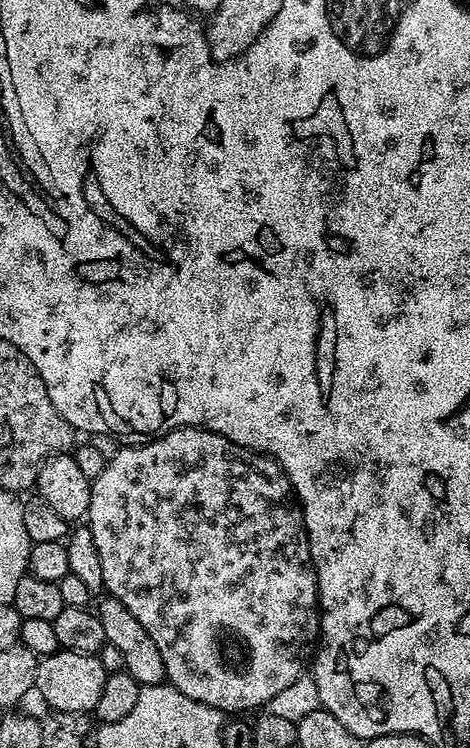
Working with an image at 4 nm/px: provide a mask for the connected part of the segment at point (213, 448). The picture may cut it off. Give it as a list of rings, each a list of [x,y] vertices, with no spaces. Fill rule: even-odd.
[[[176,428],[146,444],[133,443],[131,447],[121,447],[120,452],[105,463],[102,474],[91,481],[92,493],[86,526],[94,538],[98,558],[102,561],[102,578],[107,595],[118,598],[118,602],[122,602],[122,606],[126,606],[126,610],[130,610],[130,614],[142,622],[146,634],[154,638],[158,654],[162,654],[167,683],[186,694],[186,698],[194,698],[194,702],[202,702],[225,714],[248,714],[244,712],[251,708],[263,709],[270,698],[275,698],[280,691],[286,690],[286,686],[290,686],[290,682],[305,675],[320,634],[316,567],[304,529],[304,513],[300,510],[292,485],[288,483],[288,475],[271,456],[231,444],[225,436],[208,432],[205,428]],[[220,631],[233,632],[238,639],[244,640],[244,648],[248,651],[248,672],[235,672],[224,661],[224,656],[220,653]]]

